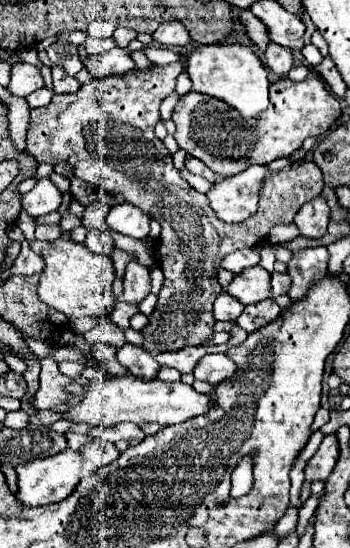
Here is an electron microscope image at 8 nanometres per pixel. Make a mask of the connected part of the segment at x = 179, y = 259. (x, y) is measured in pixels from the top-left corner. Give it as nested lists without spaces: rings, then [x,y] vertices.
[[[172,62],[168,66],[156,66],[154,72],[140,72],[134,70],[130,76],[114,78],[114,80],[92,80],[84,84],[74,94],[54,94],[50,104],[44,108],[32,110],[32,120],[26,138],[26,152],[34,156],[38,162],[68,162],[74,168],[74,174],[92,184],[100,186],[112,194],[124,194],[126,202],[142,208],[148,216],[156,218],[162,224],[160,246],[156,248],[156,256],[160,268],[164,272],[164,286],[158,296],[158,306],[150,316],[148,326],[142,330],[146,344],[144,348],[152,354],[164,350],[178,350],[184,346],[200,346],[214,334],[214,316],[212,304],[216,296],[222,292],[222,286],[216,280],[216,272],[220,268],[220,260],[240,248],[252,248],[258,242],[268,238],[268,232],[276,224],[292,224],[294,214],[302,208],[302,204],[314,200],[324,188],[322,170],[314,162],[300,162],[290,170],[280,170],[276,174],[266,176],[262,190],[260,190],[260,208],[258,212],[244,220],[242,224],[226,224],[216,218],[214,210],[210,208],[206,194],[196,192],[174,168],[170,152],[164,148],[162,140],[154,136],[154,124],[160,120],[160,104],[166,96],[175,91],[176,78],[184,70],[180,62]]]

